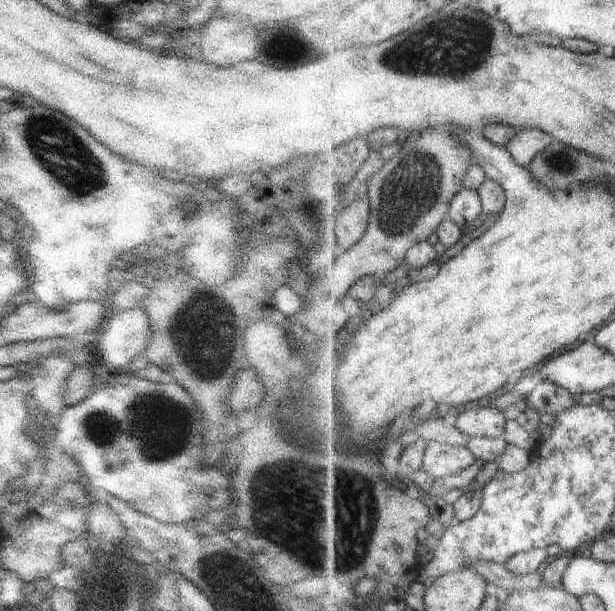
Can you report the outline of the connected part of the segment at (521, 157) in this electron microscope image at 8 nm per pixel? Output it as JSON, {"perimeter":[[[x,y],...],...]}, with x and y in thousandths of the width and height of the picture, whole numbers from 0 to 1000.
{"perimeter":[[[842,211],[842,219],[821,239],[844,270],[857,273],[876,249],[888,245],[899,224],[878,211]]]}

